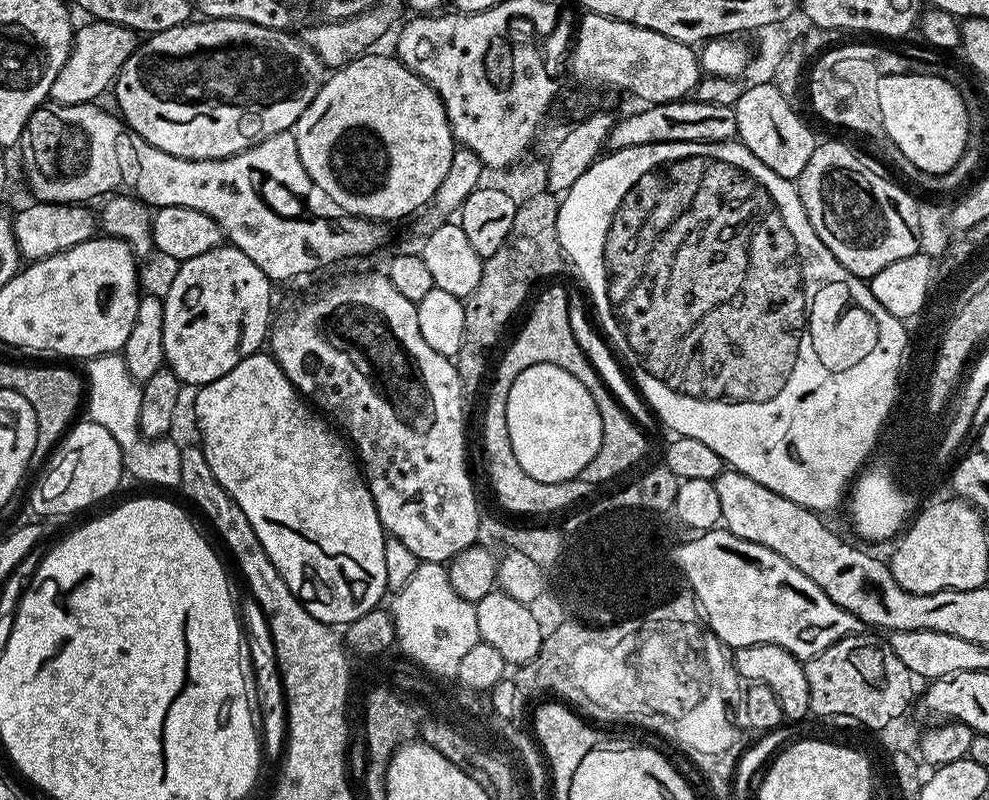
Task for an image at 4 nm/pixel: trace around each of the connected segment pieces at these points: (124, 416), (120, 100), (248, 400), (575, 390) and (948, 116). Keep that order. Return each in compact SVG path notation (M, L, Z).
M109 354L93 356L87 361L88 380L86 376L86 413L87 419L98 426L110 430L110 438L118 442L124 454L124 466L129 477L141 480L144 484L157 484L160 488L175 489L180 482L180 450L172 438L148 439L140 435L138 414L142 406L141 385L126 370L123 355Z
M197 19L195 22L179 24L170 30L162 30L149 35L148 40L139 45L132 57L120 68L116 76L114 93L116 92L116 104L119 115L125 124L148 143L158 150L166 150L166 154L174 154L178 158L190 158L191 160L221 160L230 158L247 148L253 148L258 142L270 138L279 132L295 129L298 118L302 118L302 110L314 102L318 90L326 79L326 65L320 61L318 54L304 43L299 35L291 36L291 31L270 26L258 26L254 22L238 22L237 20L206 20Z
M264 350L238 362L238 366L234 366L234 370L230 370L230 374L222 374L222 378L218 378L214 382L199 385L195 392L196 416L200 419L201 441L199 440L199 443L206 454L206 462L210 462L210 470L214 470L214 478L218 478L218 482L227 490L230 498L234 498L234 502L238 502L238 506L242 506L242 514L246 514L246 518L250 518L250 526L254 526L254 534L258 534L258 542L262 542L262 550L266 550L270 562L274 562L278 574L282 574L286 586L290 586L290 590L296 595L298 602L302 602L302 606L306 606L306 610L310 610L310 614L314 614L314 618L318 618L323 624L333 626L347 626L350 622L362 618L362 614L375 613L377 611L376 603L389 591L385 555L383 554L386 533L380 524L378 510L374 506L374 498L368 489L367 480L362 475L357 457L350 451L349 445L337 435L333 425L323 415L317 414L309 407L304 397L296 391L296 387L290 382L290 378L286 378L286 374L282 374L282 366L278 366L276 359Z
M553 364L530 366L514 378L506 402L504 425L508 427L508 444L514 450L514 458L518 458L518 466L538 482L577 479L602 445L602 419L594 398L590 398L590 390L574 374Z
M942 77L937 80L884 80L880 84L880 108L884 108L884 124L888 124L888 132L892 132L891 147L896 147L899 155L910 158L917 173L949 172L958 158L962 158L964 147L967 146L967 110L961 91Z

